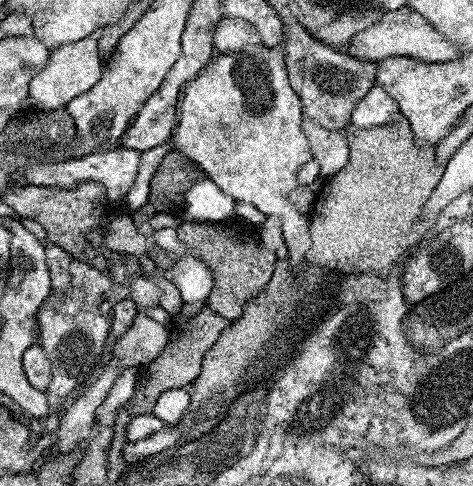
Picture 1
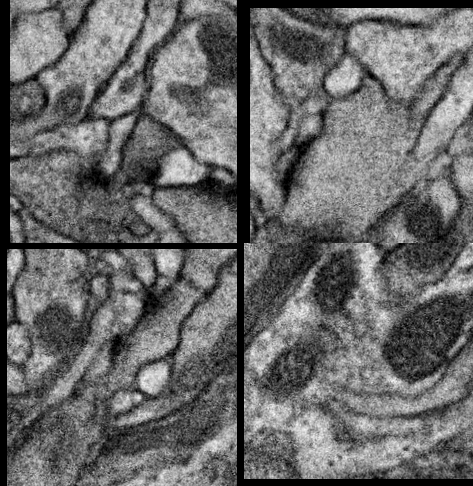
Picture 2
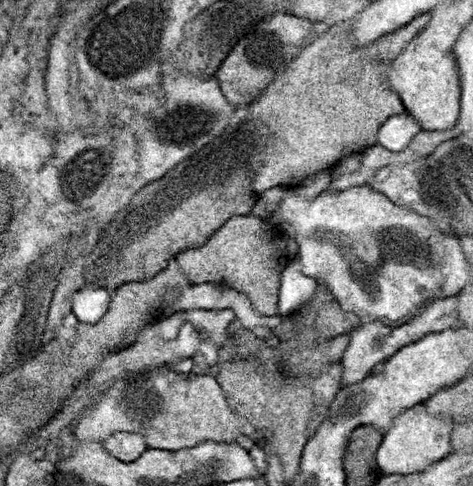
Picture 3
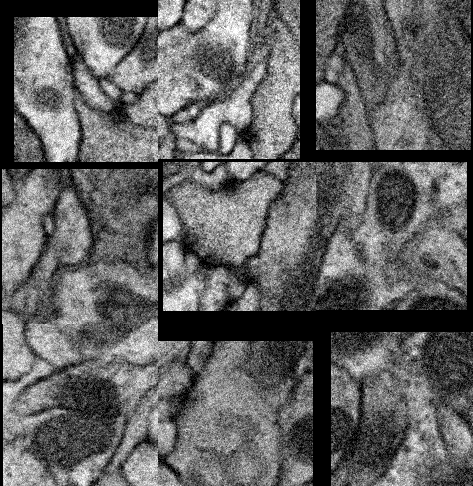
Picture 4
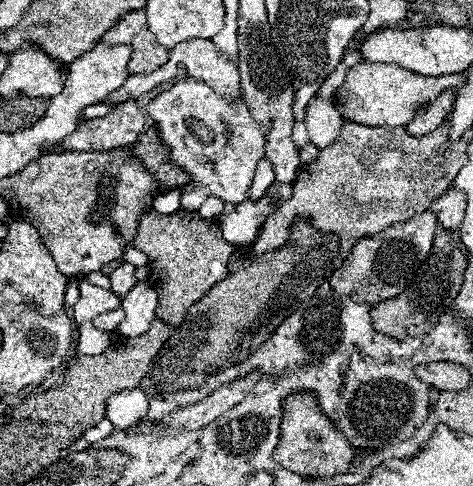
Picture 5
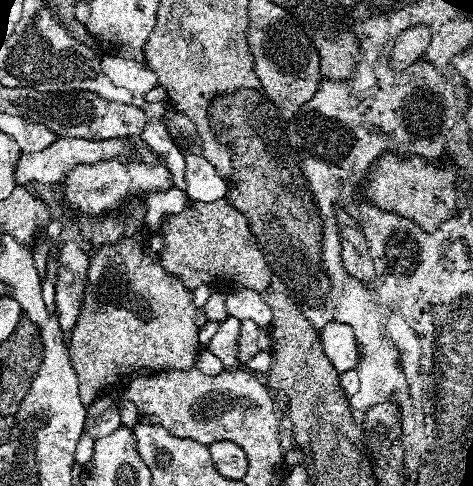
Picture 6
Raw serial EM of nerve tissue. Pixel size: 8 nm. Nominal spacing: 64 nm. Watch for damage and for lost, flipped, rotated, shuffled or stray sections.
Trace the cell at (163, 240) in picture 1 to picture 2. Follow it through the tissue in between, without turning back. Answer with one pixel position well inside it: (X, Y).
(143, 207)

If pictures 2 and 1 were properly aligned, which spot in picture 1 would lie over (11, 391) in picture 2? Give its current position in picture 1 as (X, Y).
(31, 413)

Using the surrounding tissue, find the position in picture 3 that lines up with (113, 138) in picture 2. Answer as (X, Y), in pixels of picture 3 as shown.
(325, 357)

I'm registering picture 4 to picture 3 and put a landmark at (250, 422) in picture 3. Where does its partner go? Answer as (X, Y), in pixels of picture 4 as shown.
(137, 118)

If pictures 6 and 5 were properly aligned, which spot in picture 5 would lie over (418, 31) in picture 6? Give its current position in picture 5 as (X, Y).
(455, 377)

